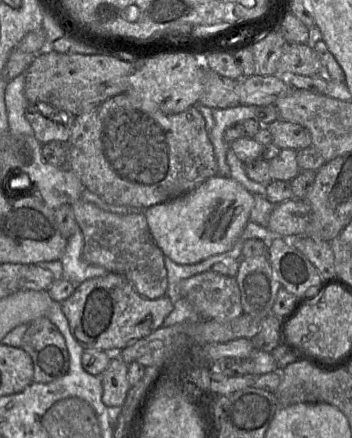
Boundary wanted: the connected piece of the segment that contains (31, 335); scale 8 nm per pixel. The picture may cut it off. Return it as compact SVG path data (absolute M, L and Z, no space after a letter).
M47 317L27 325L20 348L32 359L34 383L52 382L69 371L70 356L65 339Z

